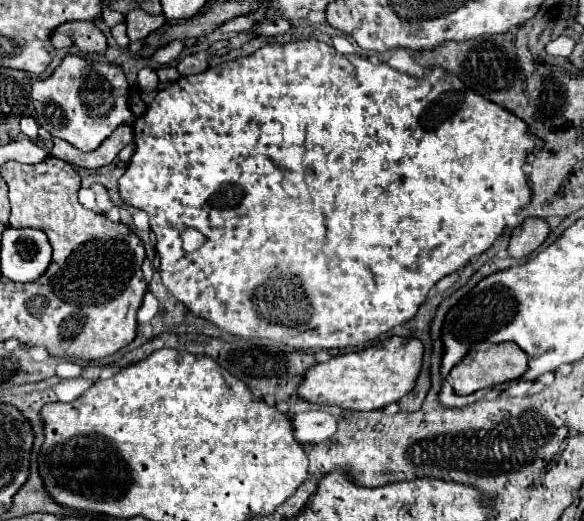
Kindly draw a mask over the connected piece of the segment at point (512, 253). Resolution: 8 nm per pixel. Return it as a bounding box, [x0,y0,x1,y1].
[508,218,550,260]

